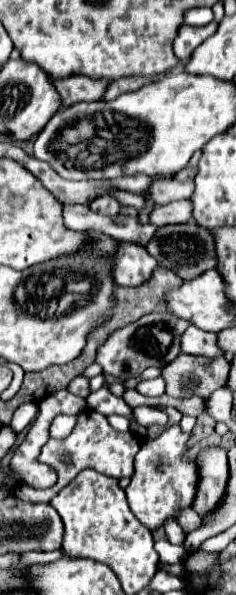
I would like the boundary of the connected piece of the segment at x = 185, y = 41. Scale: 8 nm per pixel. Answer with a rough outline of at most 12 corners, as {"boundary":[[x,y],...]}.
{"boundary":[[216,23],[204,27],[182,25],[174,39],[176,49],[192,51],[216,31]]}

